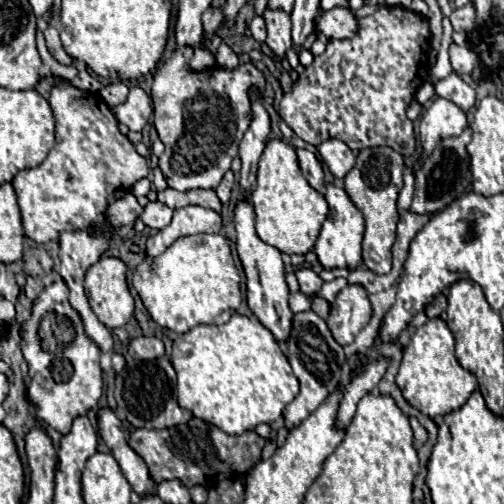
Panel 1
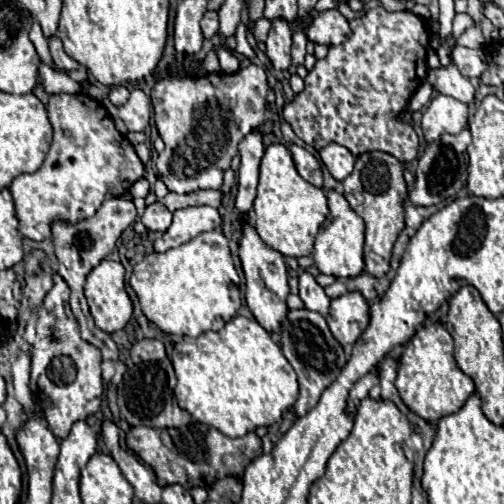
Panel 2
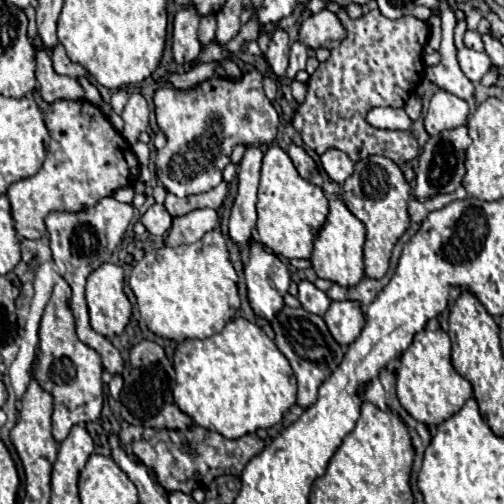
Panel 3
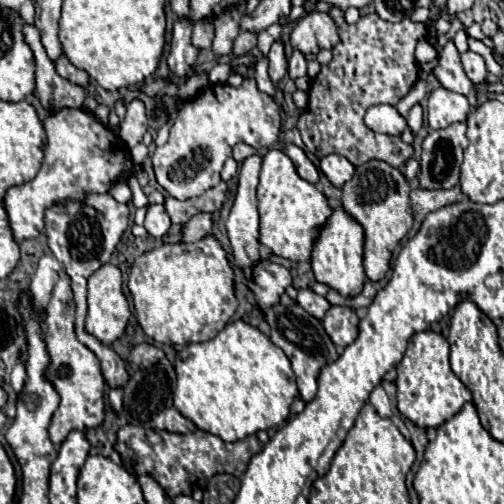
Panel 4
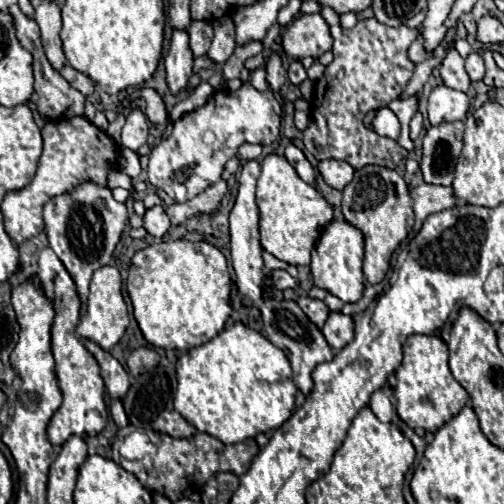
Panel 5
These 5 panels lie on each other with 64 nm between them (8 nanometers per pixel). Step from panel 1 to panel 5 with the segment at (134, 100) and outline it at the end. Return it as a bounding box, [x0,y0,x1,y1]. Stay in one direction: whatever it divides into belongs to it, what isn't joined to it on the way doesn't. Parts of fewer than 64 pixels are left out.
[122,108,148,150]

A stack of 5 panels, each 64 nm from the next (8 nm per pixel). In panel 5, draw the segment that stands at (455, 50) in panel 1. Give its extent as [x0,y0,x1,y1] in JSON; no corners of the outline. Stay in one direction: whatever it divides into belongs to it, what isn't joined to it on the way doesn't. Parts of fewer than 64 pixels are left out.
[466,52,484,82]

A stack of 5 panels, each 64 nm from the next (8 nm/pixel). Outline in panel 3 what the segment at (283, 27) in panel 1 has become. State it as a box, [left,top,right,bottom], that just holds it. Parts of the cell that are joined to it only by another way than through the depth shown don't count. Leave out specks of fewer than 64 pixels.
[266,28,290,76]

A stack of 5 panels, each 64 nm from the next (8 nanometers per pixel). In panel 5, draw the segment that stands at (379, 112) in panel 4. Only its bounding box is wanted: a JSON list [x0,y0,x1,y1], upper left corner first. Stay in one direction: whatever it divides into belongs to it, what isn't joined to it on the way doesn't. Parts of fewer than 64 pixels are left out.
[376,106,400,140]

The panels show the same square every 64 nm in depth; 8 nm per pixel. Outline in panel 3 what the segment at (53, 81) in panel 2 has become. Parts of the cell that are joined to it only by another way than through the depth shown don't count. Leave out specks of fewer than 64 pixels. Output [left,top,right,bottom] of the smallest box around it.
[36,50,84,102]

